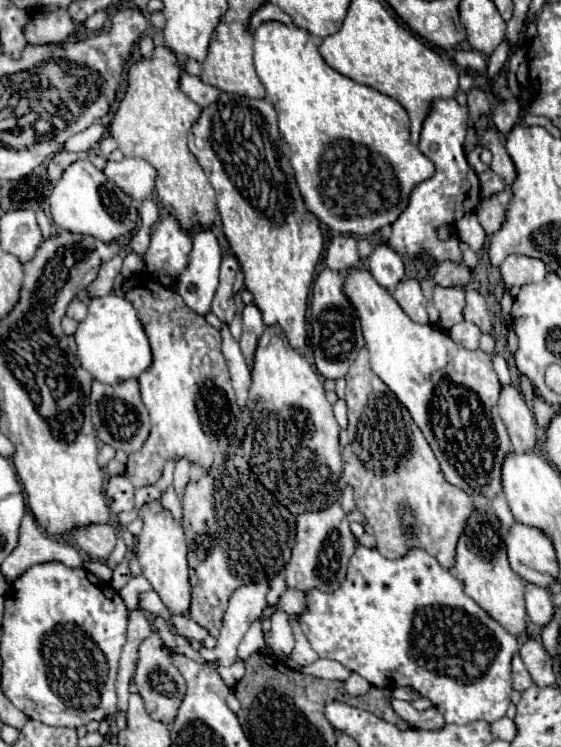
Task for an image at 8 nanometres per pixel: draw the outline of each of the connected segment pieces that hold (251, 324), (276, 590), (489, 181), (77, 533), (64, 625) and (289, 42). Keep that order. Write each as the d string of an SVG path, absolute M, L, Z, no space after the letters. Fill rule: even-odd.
M247 304L245 310L243 310L243 336L241 336L241 352L249 364L249 370L251 370L251 364L253 364L253 356L255 356L255 348L257 348L257 342L259 342L259 336L263 334L265 330L265 324L261 320L261 312L255 304Z
M279 574L277 578L273 578L271 580L271 590L269 590L269 604L273 604L273 602L277 602L277 598L279 598L279 594L283 594L287 588L285 588L285 582L283 582L283 576ZM271 596L275 596L275 598L271 598Z
M491 170L481 172L481 174L479 174L479 182L481 182L481 196L483 196L483 198L493 196L493 194L499 194L499 192L505 188L503 180L501 180L495 172L491 172Z
M91 524L87 528L77 528L71 534L79 548L93 560L107 560L117 542L117 532L109 524Z
M59 562L31 566L5 594L1 660L1 686L5 696L25 716L47 726L79 728L91 720L111 718L117 710L115 676L121 648L127 638L127 608L111 584L85 568L67 568Z
M265 22L253 32L253 38L255 70L267 90L267 98L271 96L271 104L277 110L283 152L295 170L295 180L307 210L341 234L369 236L393 224L403 208L407 208L411 190L435 174L435 164L409 140L409 116L405 108L397 100L327 66L317 52L317 44L303 28Z

